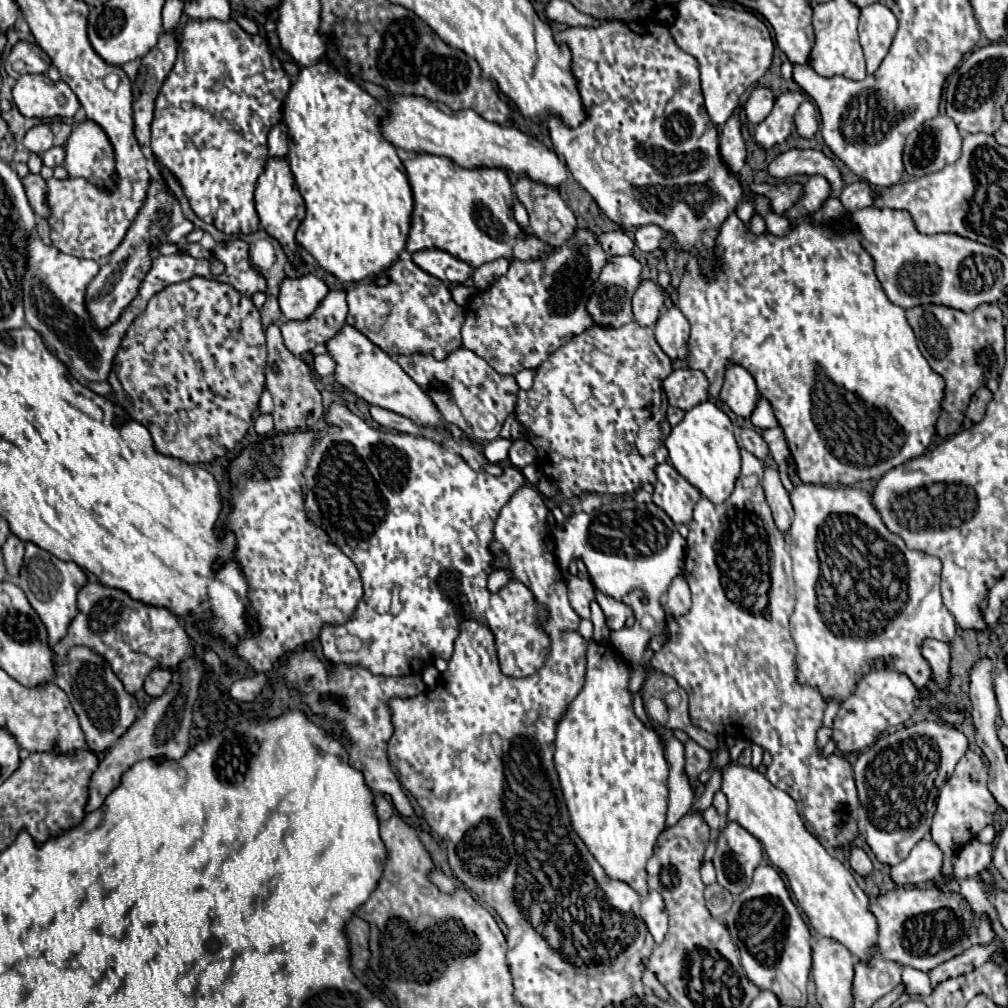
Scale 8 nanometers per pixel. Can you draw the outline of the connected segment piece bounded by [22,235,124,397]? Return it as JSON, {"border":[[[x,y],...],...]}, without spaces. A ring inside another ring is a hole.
{"border":[[[28,235],[24,251],[28,257],[24,267],[26,271],[22,275],[26,323],[42,337],[48,351],[66,365],[76,381],[98,395],[110,395],[112,387],[108,383],[108,375],[124,333],[114,333],[112,327],[104,331],[96,329],[84,303],[86,287],[100,271],[100,261],[64,255],[62,251],[56,251],[54,245],[44,245],[38,235]]]}

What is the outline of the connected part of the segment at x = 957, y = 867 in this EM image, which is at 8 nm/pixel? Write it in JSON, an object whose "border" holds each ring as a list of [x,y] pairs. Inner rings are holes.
{"border":[[[978,839],[968,841],[960,851],[956,851],[952,859],[952,879],[960,881],[966,877],[974,877],[978,871],[986,869],[992,863],[994,847],[990,843],[980,843]]]}

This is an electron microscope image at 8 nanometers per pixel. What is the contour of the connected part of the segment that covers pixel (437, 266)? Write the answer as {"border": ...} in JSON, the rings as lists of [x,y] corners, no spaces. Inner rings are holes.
{"border":[[[428,249],[428,251],[416,251],[412,253],[412,261],[422,267],[426,273],[448,281],[448,283],[464,283],[472,277],[474,267],[470,267],[466,261],[440,251],[440,249]]]}

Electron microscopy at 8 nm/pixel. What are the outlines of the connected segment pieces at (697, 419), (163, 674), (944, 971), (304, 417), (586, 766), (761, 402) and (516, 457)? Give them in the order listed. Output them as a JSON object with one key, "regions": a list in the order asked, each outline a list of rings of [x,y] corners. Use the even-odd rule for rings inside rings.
{"regions":[[[[704,401],[686,411],[682,423],[672,427],[672,433],[666,439],[666,447],[676,471],[706,499],[718,505],[730,497],[740,475],[740,449],[734,439],[734,425],[730,417],[714,401]]],[[[156,667],[148,673],[148,677],[144,679],[144,691],[150,697],[160,697],[164,693],[164,689],[170,685],[170,671]]],[[[994,941],[992,945],[978,945],[978,947],[972,947],[968,951],[964,951],[962,955],[934,967],[932,971],[928,971],[928,977],[930,977],[930,983],[932,987],[936,987],[938,983],[942,983],[944,979],[952,979],[956,975],[966,975],[968,971],[976,969],[976,967],[982,967],[986,961],[990,961],[992,953],[996,949],[1002,949],[1002,941]]],[[[272,323],[266,329],[266,347],[268,347],[268,363],[266,363],[266,389],[274,397],[274,429],[278,433],[294,431],[294,429],[312,429],[324,413],[322,395],[312,381],[312,373],[302,357],[292,355],[284,341],[278,323]]],[[[590,641],[586,651],[586,683],[558,723],[554,765],[578,837],[586,843],[606,875],[628,883],[644,899],[648,895],[646,864],[666,823],[668,763],[664,759],[662,737],[634,715],[628,683],[630,667],[616,655],[616,649],[610,643]]],[[[762,395],[758,397],[758,403],[750,415],[750,421],[756,429],[760,431],[766,431],[766,429],[772,429],[772,427],[778,427],[778,421],[774,417],[774,411],[772,411],[772,405],[768,403],[768,399],[764,399]]],[[[526,439],[512,441],[512,447],[508,451],[508,461],[516,469],[524,469],[526,465],[532,465],[536,461],[536,451]]]]}

